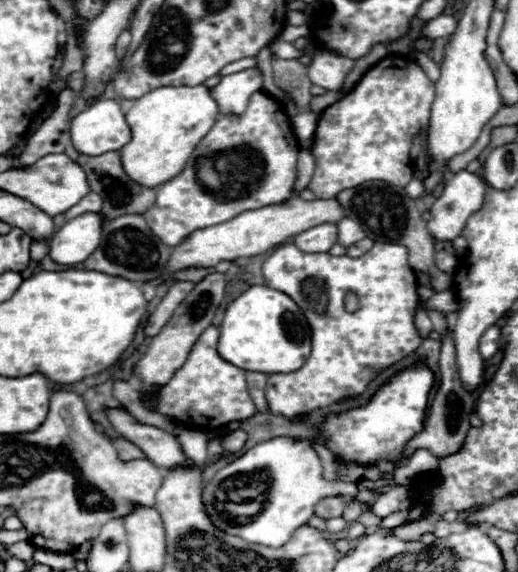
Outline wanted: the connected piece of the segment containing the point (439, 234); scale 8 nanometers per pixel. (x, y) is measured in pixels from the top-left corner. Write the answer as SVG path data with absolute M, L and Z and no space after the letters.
M466 169L454 173L430 209L428 231L432 231L432 237L436 241L452 241L458 237L468 215L482 207L484 191L486 185L480 175L468 173Z

